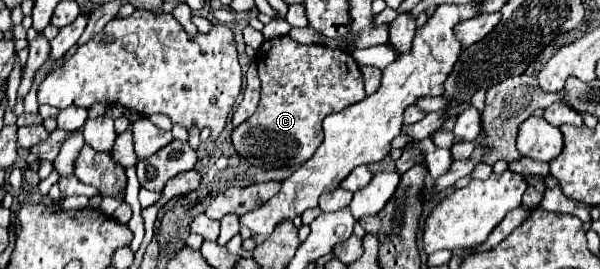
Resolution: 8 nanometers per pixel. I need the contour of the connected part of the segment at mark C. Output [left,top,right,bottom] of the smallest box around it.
[231,35,365,169]

